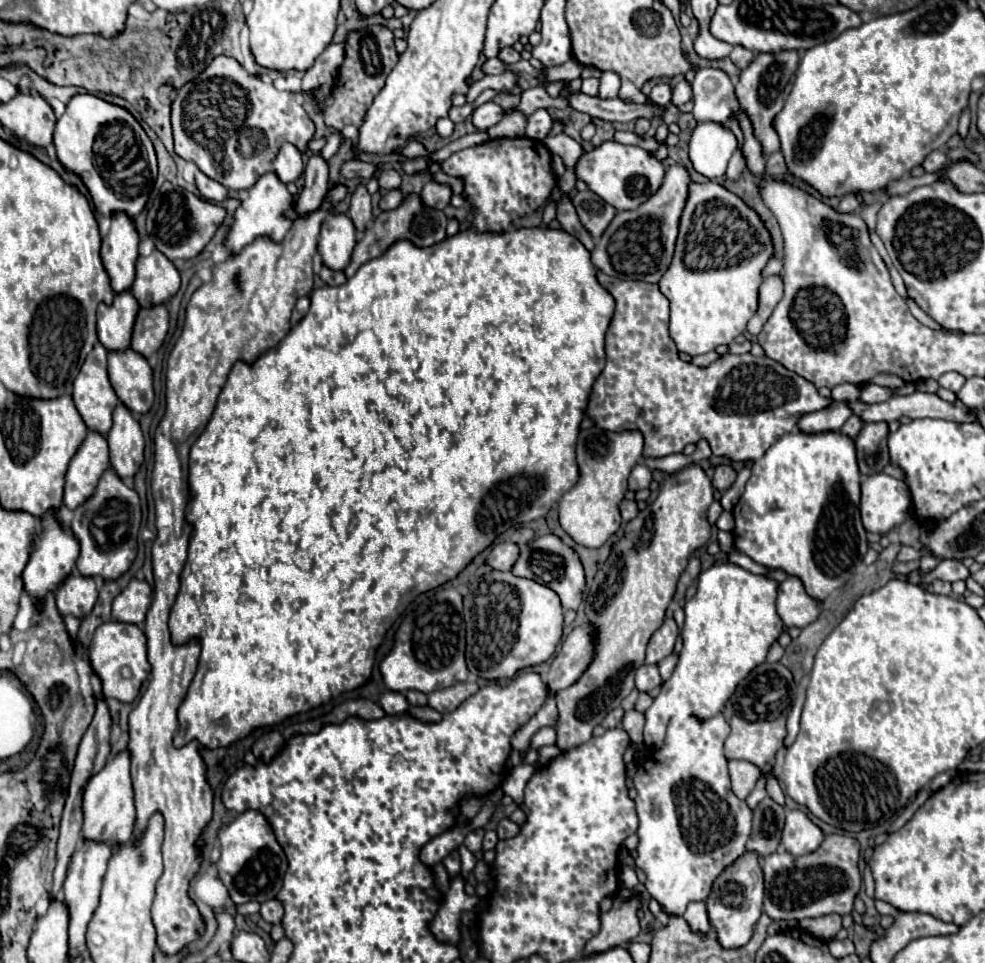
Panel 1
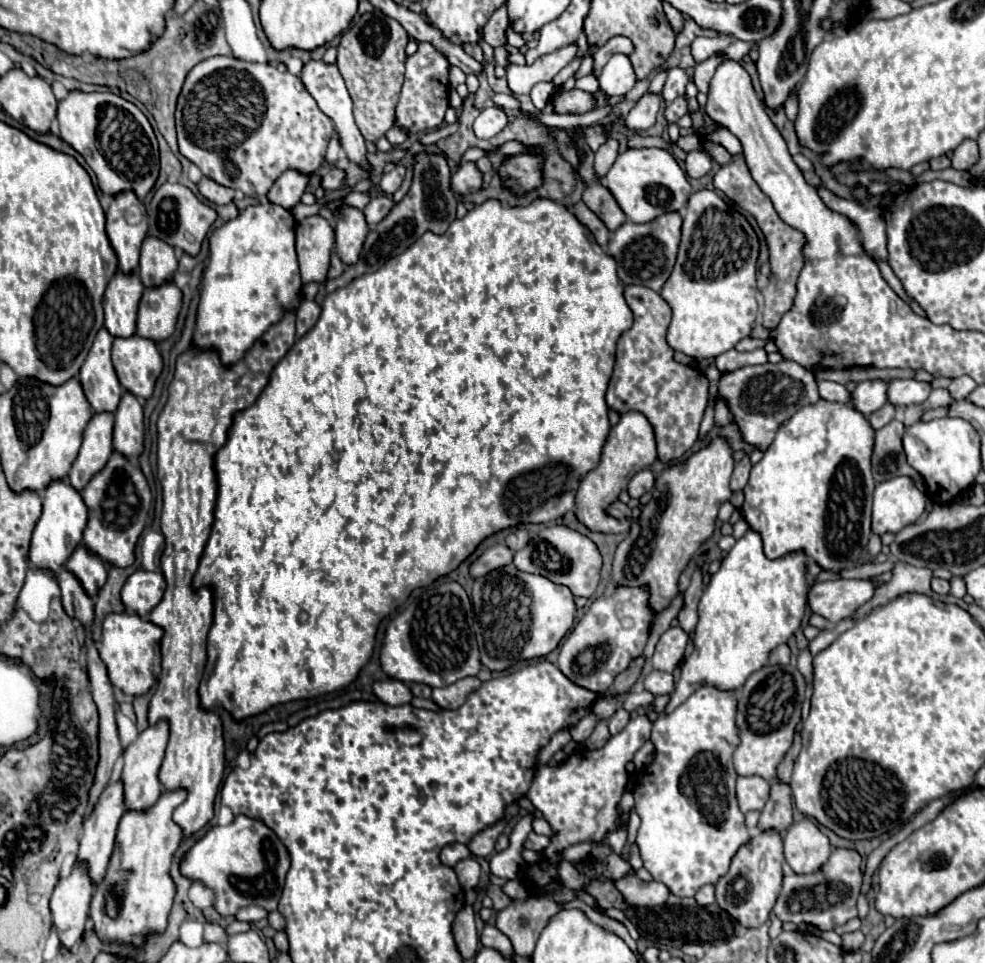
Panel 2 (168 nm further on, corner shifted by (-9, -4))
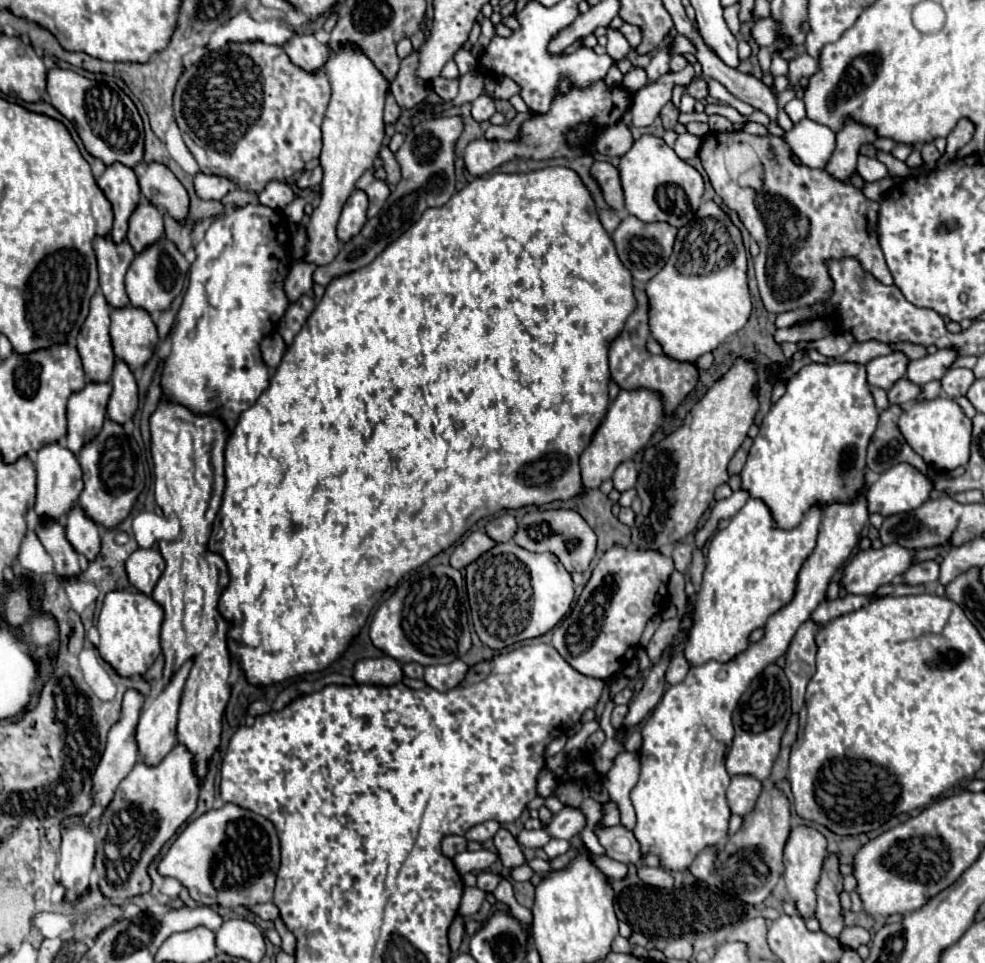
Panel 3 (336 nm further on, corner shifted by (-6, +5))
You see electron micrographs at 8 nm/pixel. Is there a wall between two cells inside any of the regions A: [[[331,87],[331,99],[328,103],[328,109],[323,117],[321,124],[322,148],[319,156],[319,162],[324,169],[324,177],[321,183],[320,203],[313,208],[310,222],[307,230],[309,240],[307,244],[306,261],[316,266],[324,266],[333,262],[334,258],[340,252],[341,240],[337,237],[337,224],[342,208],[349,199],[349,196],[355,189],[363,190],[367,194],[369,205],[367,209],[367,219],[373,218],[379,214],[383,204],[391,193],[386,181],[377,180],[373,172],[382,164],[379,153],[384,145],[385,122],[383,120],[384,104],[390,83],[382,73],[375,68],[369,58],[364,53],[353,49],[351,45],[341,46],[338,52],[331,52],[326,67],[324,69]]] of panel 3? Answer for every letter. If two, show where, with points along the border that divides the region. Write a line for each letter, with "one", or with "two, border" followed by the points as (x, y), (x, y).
A: two, border (377, 155), (373, 164), (355, 182), (355, 188)

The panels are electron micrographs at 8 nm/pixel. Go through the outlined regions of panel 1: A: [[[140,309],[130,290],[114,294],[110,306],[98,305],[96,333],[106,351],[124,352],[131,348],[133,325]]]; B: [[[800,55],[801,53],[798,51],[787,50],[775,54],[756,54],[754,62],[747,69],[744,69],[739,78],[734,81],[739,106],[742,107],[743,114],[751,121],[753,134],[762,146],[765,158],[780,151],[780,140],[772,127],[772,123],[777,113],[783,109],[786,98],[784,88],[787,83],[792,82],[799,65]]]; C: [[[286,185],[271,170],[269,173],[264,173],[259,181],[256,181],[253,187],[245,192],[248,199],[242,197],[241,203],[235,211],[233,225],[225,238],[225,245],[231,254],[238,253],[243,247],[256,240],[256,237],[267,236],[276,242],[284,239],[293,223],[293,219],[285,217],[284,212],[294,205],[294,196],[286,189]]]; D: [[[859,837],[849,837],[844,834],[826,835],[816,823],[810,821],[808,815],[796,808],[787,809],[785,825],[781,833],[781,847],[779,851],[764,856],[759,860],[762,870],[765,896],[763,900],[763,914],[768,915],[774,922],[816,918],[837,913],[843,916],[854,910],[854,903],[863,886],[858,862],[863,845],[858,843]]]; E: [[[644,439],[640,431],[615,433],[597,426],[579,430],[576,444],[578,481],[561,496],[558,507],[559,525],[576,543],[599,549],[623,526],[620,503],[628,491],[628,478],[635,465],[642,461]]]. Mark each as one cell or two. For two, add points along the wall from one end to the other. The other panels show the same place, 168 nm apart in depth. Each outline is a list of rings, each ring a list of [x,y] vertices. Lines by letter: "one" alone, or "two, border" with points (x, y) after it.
A: one
B: one
C: one
D: two, border (825, 836), (817, 848), (802, 855), (793, 855), (784, 848), (781, 848)
E: one

